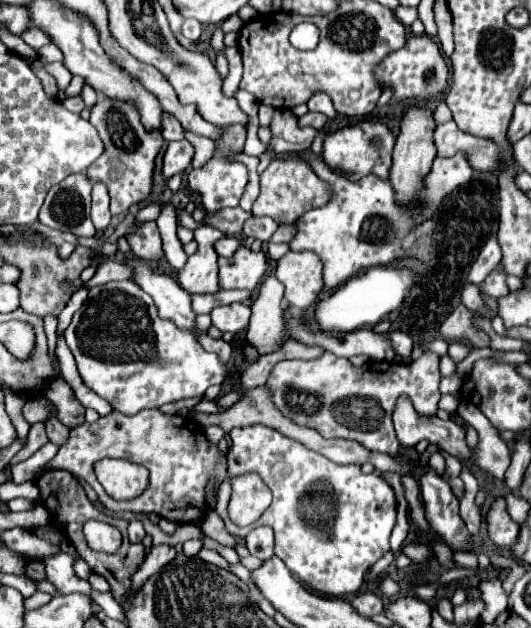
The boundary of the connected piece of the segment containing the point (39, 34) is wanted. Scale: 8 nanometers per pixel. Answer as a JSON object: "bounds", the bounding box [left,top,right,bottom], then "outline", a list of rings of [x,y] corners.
{"bounds":[21,27,49,49],"outline":[[[31,27],[29,31],[25,31],[25,35],[23,35],[21,39],[23,39],[27,45],[31,45],[33,49],[37,49],[37,47],[49,43],[49,37],[47,37],[41,29],[37,29],[37,27]]]}

